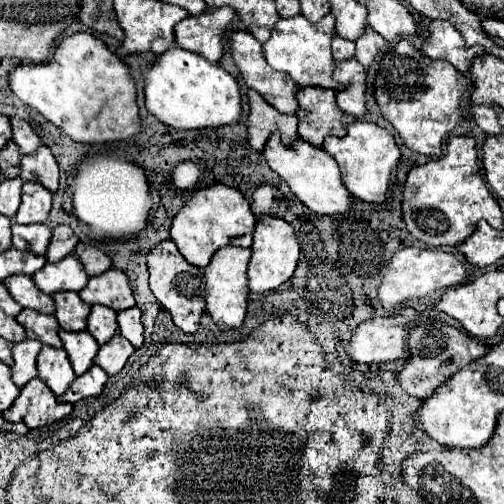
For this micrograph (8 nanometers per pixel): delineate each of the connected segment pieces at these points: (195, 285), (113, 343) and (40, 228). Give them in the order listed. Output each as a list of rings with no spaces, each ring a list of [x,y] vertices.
[[[167,239],[161,241],[157,247],[153,247],[147,255],[147,267],[149,267],[149,287],[157,301],[171,313],[173,323],[187,335],[197,333],[199,319],[205,313],[205,275],[203,269],[193,267],[183,259],[177,245]]]
[[[115,335],[109,343],[105,343],[105,345],[99,349],[99,353],[97,353],[97,357],[95,357],[95,363],[97,363],[107,375],[117,375],[117,373],[125,367],[127,359],[129,359],[129,355],[131,355],[133,351],[135,351],[133,345],[131,345],[125,337]]]
[[[11,225],[13,231],[13,247],[17,251],[29,251],[35,255],[45,255],[49,239],[51,239],[51,229],[47,225]]]

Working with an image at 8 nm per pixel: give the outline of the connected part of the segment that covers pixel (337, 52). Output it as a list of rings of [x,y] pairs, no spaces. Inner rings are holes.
[[[335,35],[335,39],[333,39],[333,59],[339,63],[339,61],[347,61],[351,57],[355,57],[355,43]]]

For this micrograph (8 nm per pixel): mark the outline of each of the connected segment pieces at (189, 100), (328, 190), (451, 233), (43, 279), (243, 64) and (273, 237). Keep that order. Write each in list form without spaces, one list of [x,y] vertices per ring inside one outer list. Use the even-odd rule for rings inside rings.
[[[173,47],[159,55],[143,73],[145,107],[151,115],[175,129],[205,129],[235,125],[241,117],[241,89],[237,79],[219,63],[207,63],[201,55]]]
[[[279,133],[269,137],[269,143],[263,149],[263,155],[269,167],[279,173],[279,177],[291,187],[291,191],[299,197],[299,201],[309,207],[317,215],[345,215],[353,209],[353,195],[341,183],[339,167],[335,159],[323,149],[313,147],[311,143],[297,139],[291,147],[285,147],[279,139]]]
[[[451,137],[441,159],[409,171],[403,191],[403,221],[419,241],[431,247],[453,247],[463,243],[481,219],[493,229],[503,229],[503,211],[483,181],[475,139]]]
[[[73,253],[59,263],[45,263],[45,267],[33,275],[35,285],[47,295],[55,295],[59,291],[77,293],[87,285],[87,279],[89,277]]]
[[[235,31],[231,35],[231,53],[233,53],[233,61],[237,63],[241,77],[245,79],[249,89],[255,89],[267,103],[271,103],[271,107],[275,107],[283,115],[297,113],[299,101],[295,99],[295,95],[299,91],[299,85],[289,75],[283,75],[281,71],[275,71],[273,67],[269,67],[269,63],[265,61],[265,55],[263,55],[263,45],[251,33]]]
[[[261,215],[255,225],[251,251],[253,251],[253,255],[249,261],[247,275],[249,275],[249,289],[253,293],[273,291],[279,285],[283,285],[287,279],[293,277],[293,271],[299,261],[299,243],[293,233],[293,227],[287,221],[283,221],[279,217],[271,217],[271,215]]]

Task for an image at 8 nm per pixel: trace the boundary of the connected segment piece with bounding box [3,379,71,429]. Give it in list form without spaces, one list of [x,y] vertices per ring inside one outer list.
[[[31,379],[15,399],[15,403],[3,413],[11,423],[25,423],[29,429],[55,425],[71,413],[69,403],[59,403],[53,391],[41,381]]]

